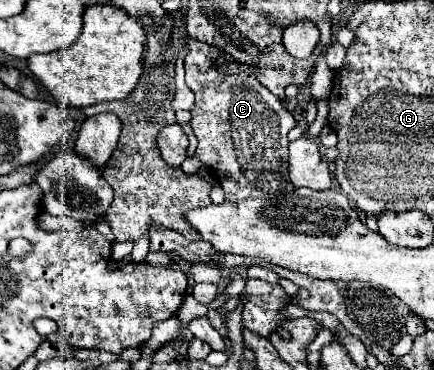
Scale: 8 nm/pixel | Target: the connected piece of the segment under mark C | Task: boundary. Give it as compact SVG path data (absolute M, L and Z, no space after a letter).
M189 37L185 45L187 45L187 55L183 59L185 73L187 73L185 81L189 89L195 93L195 107L191 109L193 113L191 127L199 141L195 157L217 175L219 185L225 191L225 199L239 201L247 197L261 197L261 195L267 195L269 189L285 191L285 193L293 191L295 187L289 183L289 163L285 163L285 159L287 159L287 145L289 145L287 133L295 127L295 117L285 109L279 97L275 97L259 81L247 75L227 75L227 77L217 75L217 71L211 67L213 55L217 53L213 45L207 45L193 37Z

